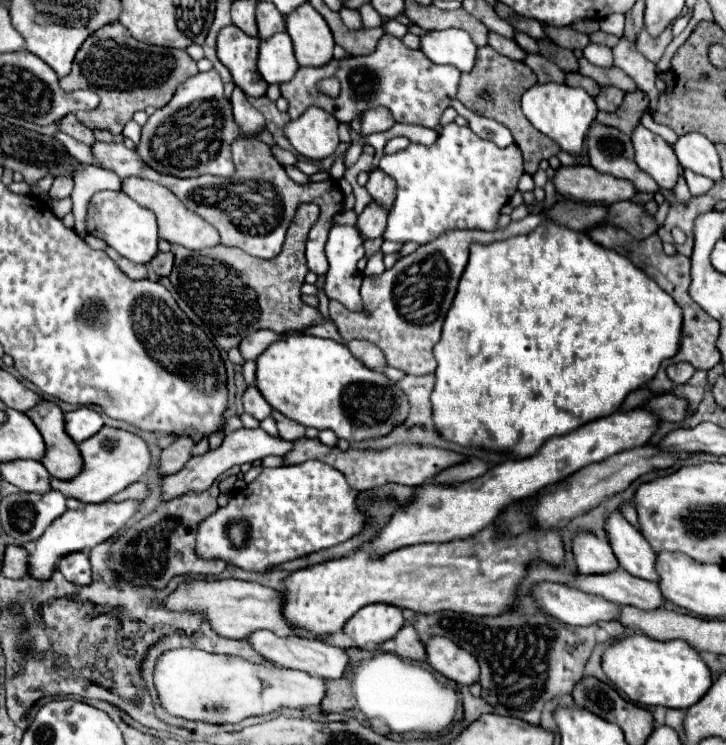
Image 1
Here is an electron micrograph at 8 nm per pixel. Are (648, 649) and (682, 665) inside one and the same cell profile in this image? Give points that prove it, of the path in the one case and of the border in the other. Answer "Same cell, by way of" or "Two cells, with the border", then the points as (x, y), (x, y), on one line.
Same cell, by way of (658, 656)

